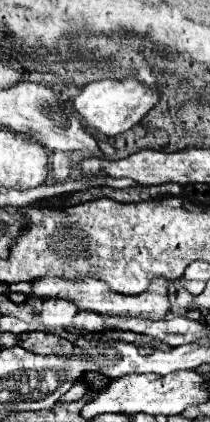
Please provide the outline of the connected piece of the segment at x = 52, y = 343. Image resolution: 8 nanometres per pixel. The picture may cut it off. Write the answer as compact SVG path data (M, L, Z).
M27 332L27 334L21 334L19 338L19 346L27 348L27 350L33 350L35 354L63 354L63 358L71 358L75 350L75 346L65 340L65 338L57 338L55 334L49 334L49 332Z

